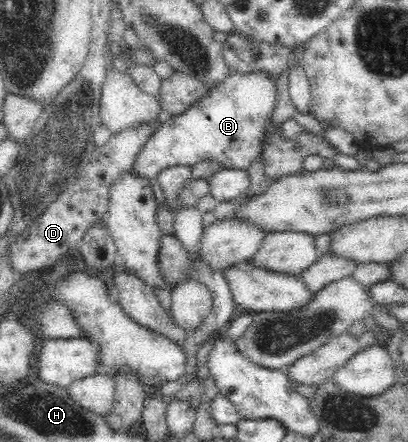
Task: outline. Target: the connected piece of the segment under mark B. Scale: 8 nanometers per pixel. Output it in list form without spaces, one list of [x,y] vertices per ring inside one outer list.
[[[261,71],[233,73],[229,78],[219,82],[215,88],[209,89],[209,92],[199,102],[195,102],[183,114],[165,117],[160,128],[137,154],[137,158],[135,158],[135,162],[129,171],[133,171],[135,175],[155,180],[157,174],[164,168],[193,166],[201,161],[215,161],[223,167],[247,170],[251,163],[260,156],[266,136],[266,127],[274,112],[276,92],[277,82],[275,79],[271,79],[267,73]]]

